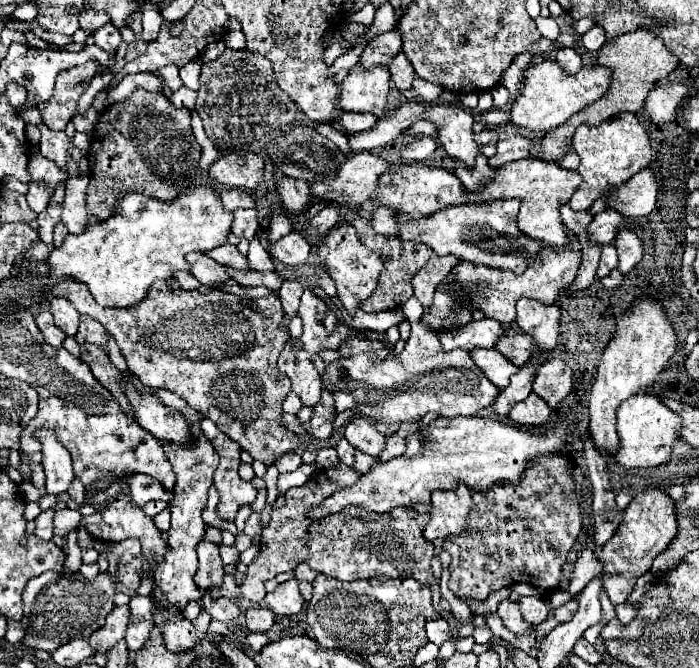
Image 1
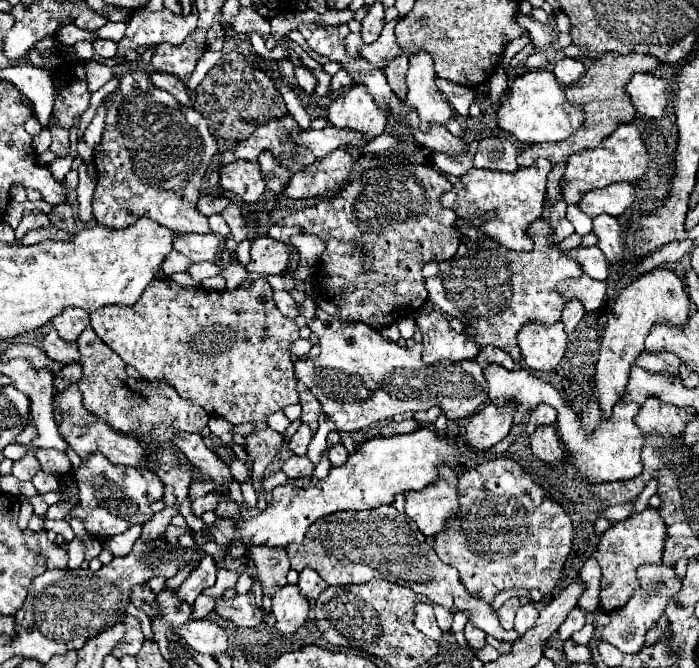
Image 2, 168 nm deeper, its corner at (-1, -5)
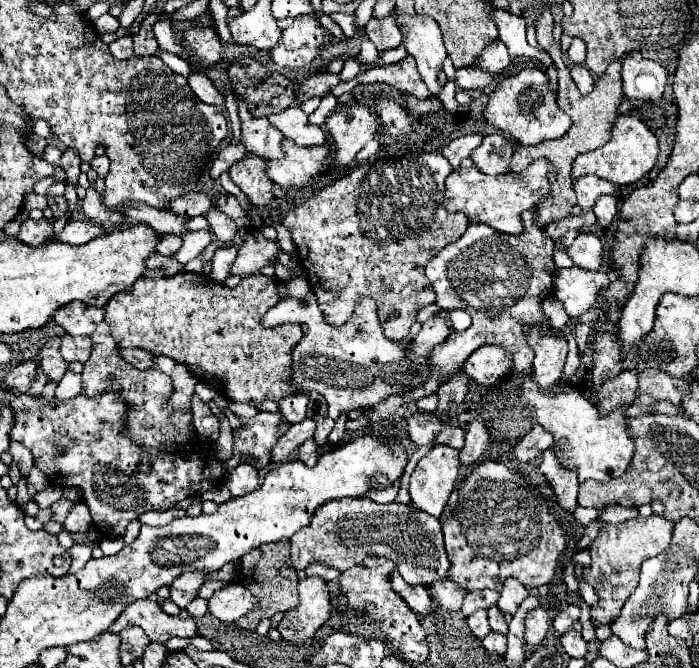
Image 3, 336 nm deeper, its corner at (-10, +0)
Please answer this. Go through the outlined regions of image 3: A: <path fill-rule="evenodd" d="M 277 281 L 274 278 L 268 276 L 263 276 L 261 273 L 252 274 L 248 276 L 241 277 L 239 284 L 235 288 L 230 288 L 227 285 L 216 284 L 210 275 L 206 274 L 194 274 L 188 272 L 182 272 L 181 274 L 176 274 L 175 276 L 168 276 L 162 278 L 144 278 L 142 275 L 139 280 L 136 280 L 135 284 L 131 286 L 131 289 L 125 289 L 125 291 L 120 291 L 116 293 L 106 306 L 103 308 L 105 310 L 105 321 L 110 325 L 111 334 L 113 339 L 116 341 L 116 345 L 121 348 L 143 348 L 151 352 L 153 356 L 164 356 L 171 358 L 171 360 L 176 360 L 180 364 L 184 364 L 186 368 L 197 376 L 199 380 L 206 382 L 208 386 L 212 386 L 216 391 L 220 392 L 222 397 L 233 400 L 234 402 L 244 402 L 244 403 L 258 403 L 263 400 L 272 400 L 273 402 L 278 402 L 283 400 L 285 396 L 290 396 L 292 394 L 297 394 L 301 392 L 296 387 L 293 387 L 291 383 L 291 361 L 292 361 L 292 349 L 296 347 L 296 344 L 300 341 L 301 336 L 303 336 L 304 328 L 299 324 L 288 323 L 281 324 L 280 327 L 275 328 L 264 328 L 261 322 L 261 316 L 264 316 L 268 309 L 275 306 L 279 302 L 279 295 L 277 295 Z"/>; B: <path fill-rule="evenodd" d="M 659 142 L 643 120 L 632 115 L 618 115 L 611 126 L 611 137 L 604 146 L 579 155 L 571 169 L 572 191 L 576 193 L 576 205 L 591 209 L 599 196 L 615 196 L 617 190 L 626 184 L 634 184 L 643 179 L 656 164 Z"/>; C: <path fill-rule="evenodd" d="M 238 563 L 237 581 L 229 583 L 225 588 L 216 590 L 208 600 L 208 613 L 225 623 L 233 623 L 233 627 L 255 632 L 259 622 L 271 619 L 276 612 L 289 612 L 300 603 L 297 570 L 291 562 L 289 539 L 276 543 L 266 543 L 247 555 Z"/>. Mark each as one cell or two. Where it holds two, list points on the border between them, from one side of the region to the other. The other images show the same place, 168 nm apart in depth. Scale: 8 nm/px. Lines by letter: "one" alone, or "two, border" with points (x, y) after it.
A: one
B: two, border (572, 180), (585, 173), (592, 173), (619, 186)
C: two, border (237, 581), (255, 597), (256, 601), (249, 611), (233, 623)

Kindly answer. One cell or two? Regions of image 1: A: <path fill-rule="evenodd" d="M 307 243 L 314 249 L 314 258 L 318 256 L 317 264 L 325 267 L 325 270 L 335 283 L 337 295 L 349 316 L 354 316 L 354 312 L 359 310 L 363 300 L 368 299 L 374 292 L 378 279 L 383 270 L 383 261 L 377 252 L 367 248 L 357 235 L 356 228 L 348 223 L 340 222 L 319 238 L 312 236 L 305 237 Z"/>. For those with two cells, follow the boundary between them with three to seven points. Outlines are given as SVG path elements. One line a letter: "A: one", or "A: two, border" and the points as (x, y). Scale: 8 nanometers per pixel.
A: one

